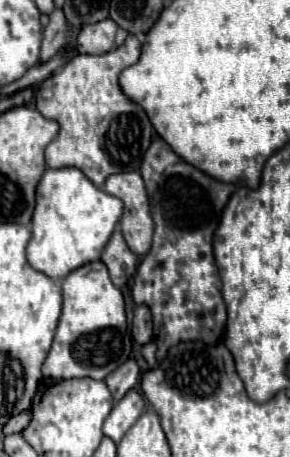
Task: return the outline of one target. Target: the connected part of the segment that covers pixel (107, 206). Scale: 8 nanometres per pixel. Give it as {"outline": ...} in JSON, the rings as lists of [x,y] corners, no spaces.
{"outline":[[[77,168],[45,170],[37,184],[37,204],[33,212],[33,236],[27,246],[29,264],[53,280],[65,278],[71,270],[95,262],[123,214],[123,202],[99,190]]]}

